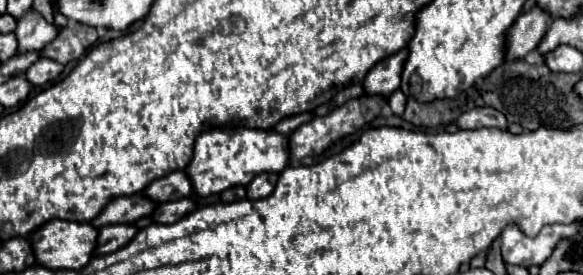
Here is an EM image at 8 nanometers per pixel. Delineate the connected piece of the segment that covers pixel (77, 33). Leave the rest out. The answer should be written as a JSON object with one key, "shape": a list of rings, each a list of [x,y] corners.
{"shape":[[[70,21],[68,27],[58,31],[54,41],[50,41],[44,49],[40,49],[40,57],[48,57],[58,63],[68,63],[80,59],[96,41],[98,33],[94,27]]]}

